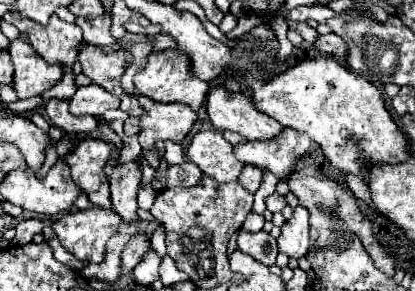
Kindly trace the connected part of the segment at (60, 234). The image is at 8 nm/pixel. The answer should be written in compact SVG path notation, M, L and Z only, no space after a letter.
M87 208L87 210L79 210L73 214L65 214L61 220L57 220L53 224L55 236L61 240L61 246L65 250L69 250L75 258L79 260L87 260L87 262L103 262L105 260L105 246L109 242L111 236L117 234L121 224L121 216L115 214L113 210L105 210L105 208Z

